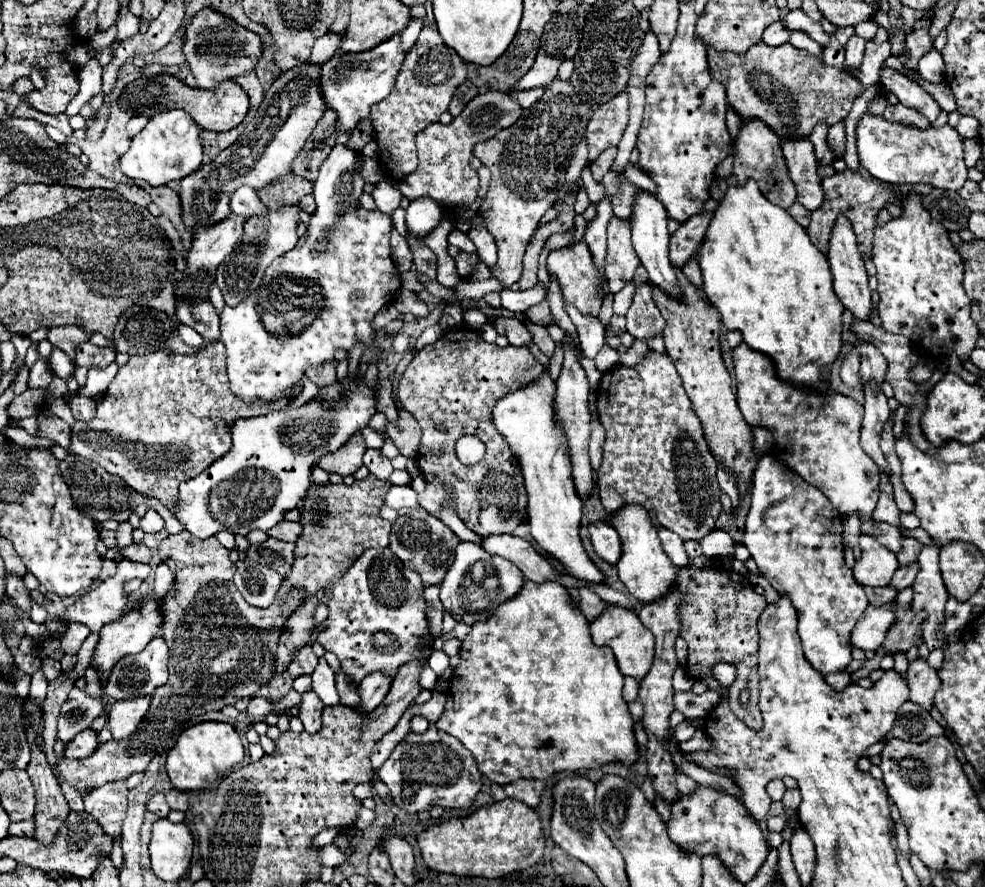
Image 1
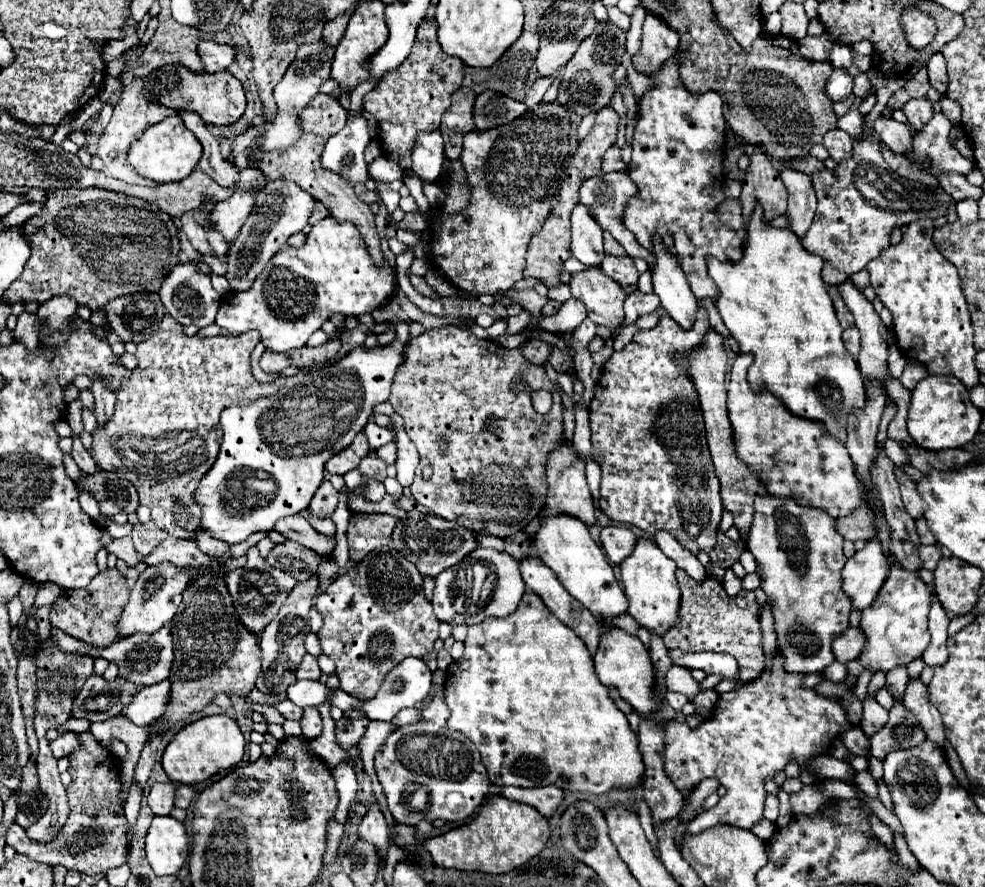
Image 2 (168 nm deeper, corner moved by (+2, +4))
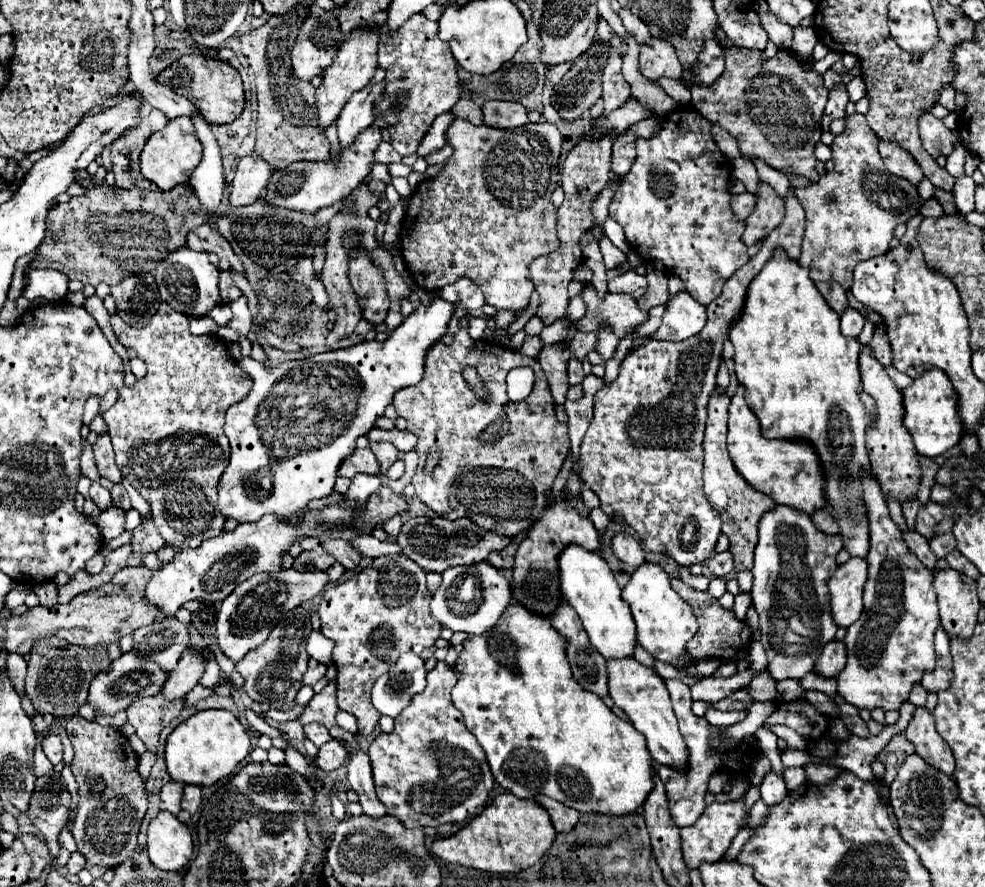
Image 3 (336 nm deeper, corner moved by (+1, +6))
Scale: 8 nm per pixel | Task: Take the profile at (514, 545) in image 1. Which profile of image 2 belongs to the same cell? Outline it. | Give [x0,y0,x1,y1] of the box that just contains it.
[519,556,601,654]

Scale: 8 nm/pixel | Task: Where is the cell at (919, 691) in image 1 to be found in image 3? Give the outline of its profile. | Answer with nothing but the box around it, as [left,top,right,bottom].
[906,708,954,776]

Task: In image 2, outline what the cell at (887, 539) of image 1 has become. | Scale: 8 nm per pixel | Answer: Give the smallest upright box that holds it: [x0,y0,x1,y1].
[837,506,877,542]

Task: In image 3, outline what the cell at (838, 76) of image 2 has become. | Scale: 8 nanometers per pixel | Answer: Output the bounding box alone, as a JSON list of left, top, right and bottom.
[826,84,848,120]

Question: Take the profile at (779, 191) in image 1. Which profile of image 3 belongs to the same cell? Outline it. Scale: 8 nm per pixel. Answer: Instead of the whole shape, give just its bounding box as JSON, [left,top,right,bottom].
[742,184,784,246]

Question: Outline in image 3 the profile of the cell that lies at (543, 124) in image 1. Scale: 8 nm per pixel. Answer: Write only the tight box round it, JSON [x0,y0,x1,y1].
[400,118,562,314]

